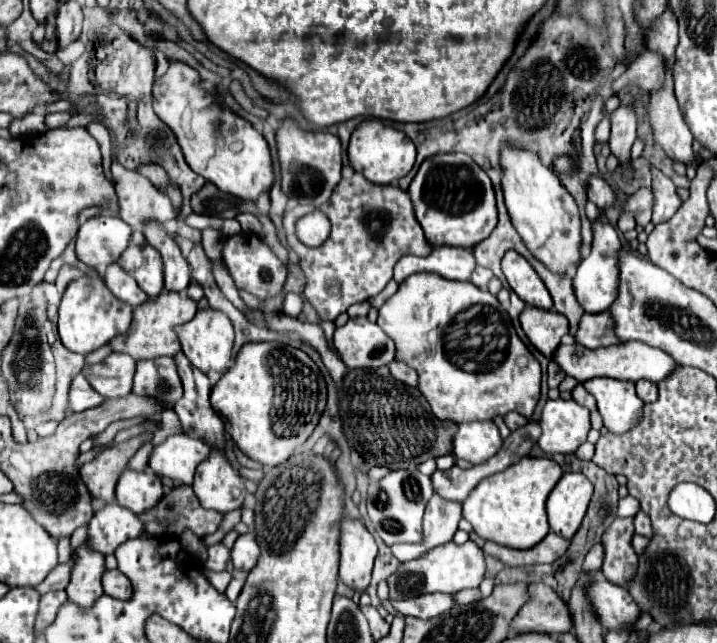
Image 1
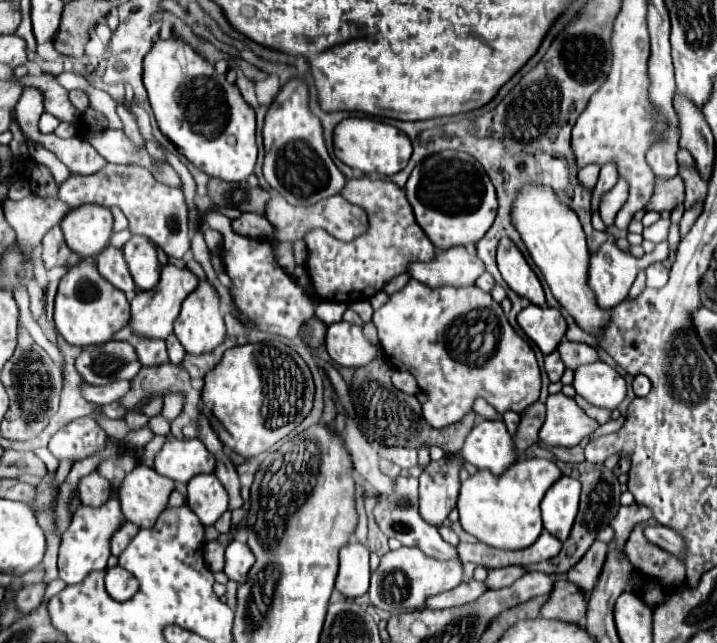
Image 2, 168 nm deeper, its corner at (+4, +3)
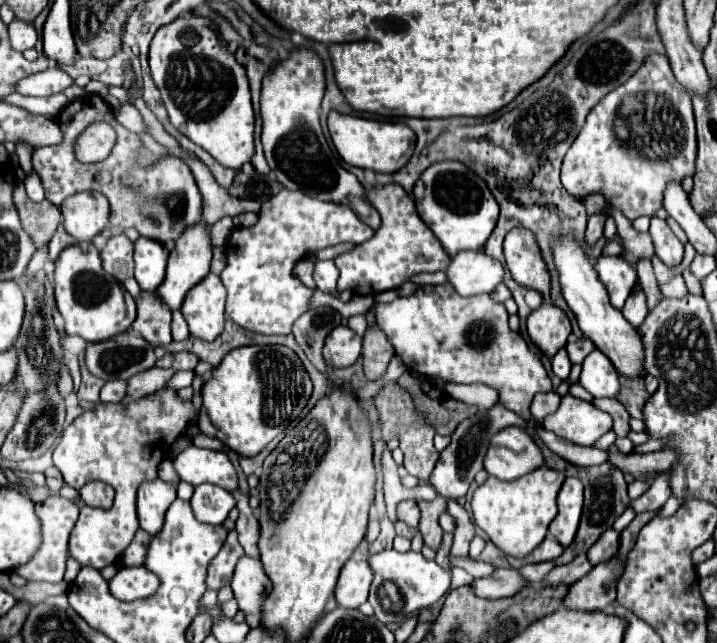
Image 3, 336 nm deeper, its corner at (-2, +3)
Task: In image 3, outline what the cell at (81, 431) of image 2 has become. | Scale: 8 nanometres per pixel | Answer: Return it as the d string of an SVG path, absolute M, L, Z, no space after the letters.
M160 389L156 393L150 393L146 397L134 399L124 397L118 403L96 403L92 409L86 409L80 417L74 419L74 423L64 431L58 445L54 447L54 465L60 469L64 481L76 490L92 480L104 481L114 487L116 499L112 509L90 509L82 507L80 517L70 533L70 553L80 565L88 565L94 569L102 569L106 565L112 565L122 551L130 545L134 533L138 531L138 517L136 517L136 491L144 481L154 481L158 475L158 465L162 459L166 459L170 445L184 433L184 429L190 425L190 421L196 417L196 407L192 401L184 401L178 397L176 389Z

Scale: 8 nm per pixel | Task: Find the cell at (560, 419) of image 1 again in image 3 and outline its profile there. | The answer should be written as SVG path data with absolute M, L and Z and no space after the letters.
M570 393L562 397L556 413L542 421L544 429L556 433L558 437L576 445L594 445L604 433L612 429L612 417L596 409L592 403L572 397Z

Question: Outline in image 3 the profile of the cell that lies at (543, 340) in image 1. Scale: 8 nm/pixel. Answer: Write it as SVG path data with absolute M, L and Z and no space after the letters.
M544 303L528 315L528 335L532 343L548 357L556 355L558 349L566 345L570 331L570 319L552 303Z

